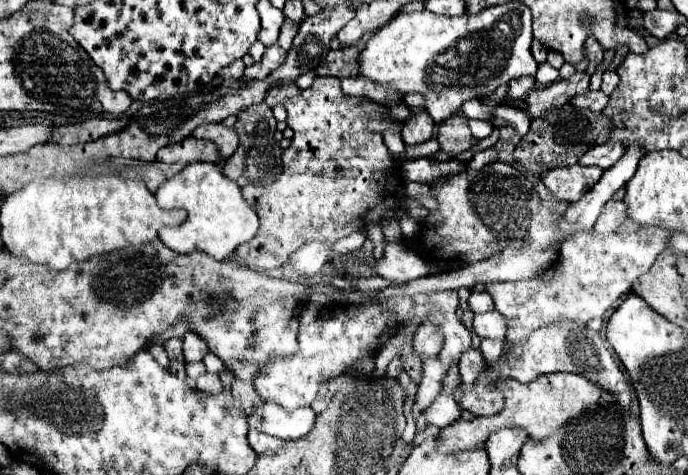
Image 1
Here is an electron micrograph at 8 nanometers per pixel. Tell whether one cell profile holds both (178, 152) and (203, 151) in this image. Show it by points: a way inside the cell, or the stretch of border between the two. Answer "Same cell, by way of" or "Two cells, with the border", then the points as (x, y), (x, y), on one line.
Same cell, by way of (191, 152)

